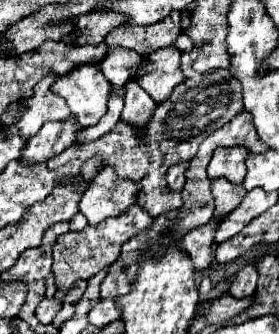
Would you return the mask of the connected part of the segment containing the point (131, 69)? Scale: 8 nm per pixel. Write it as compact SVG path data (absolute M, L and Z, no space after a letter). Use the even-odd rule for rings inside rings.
M108 49L104 61L98 63L108 81L120 91L130 77L136 75L142 57L130 49Z

